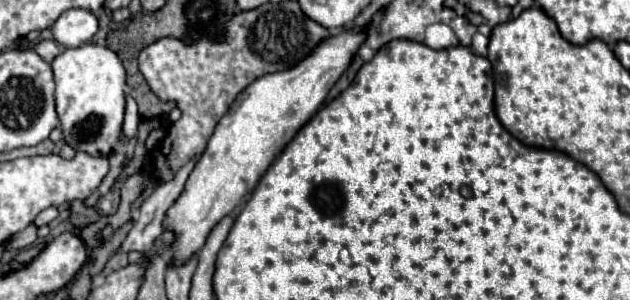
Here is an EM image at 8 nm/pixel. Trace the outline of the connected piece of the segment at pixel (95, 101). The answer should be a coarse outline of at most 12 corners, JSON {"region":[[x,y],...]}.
{"region":[[98,44],[52,60],[56,112],[78,152],[120,138],[126,70]]}

